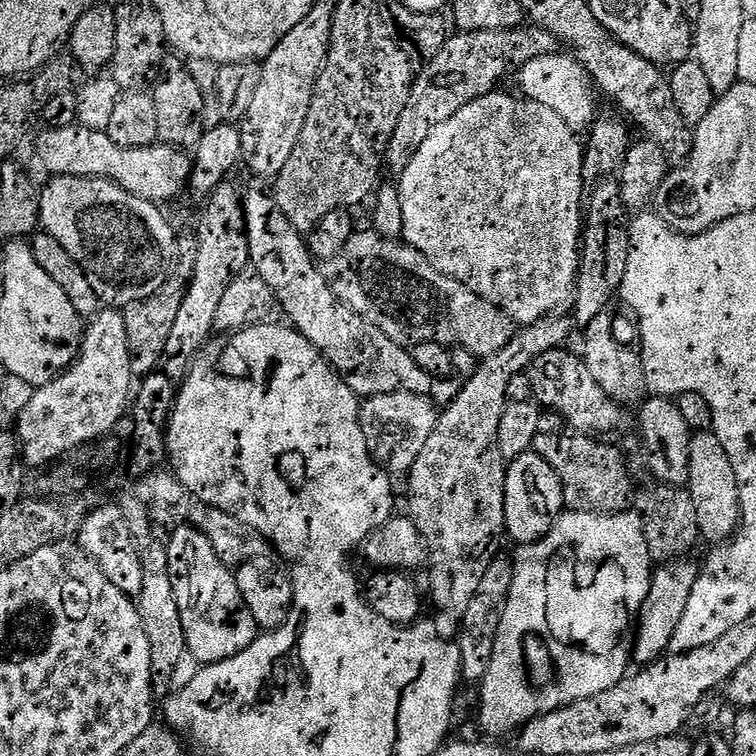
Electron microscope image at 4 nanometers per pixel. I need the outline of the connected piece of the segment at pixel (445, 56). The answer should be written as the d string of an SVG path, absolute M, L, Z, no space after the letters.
M539 26L524 27L485 32L461 31L459 34L449 35L440 53L419 69L409 102L406 103L397 129L390 138L386 164L388 168L393 168L393 173L403 172L409 156L420 149L422 142L426 142L432 129L454 118L454 114L458 114L462 106L470 106L470 102L492 95L515 68L523 69L532 60L553 55L557 51L558 41L546 29Z

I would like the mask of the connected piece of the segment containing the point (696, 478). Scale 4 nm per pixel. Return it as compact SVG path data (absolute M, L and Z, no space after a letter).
M711 430L700 432L697 436L695 433L688 443L687 454L686 476L689 480L688 484L686 480L686 488L692 493L700 535L705 541L727 541L733 535L731 532L736 528L736 519L739 518L740 512L742 516L742 492L736 483L734 466L730 466L730 458L726 458L722 442L718 442L716 433Z

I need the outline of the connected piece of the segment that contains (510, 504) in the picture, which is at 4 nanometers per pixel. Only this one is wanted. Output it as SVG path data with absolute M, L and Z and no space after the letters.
M535 451L517 456L507 465L505 474L505 524L507 535L517 540L517 545L533 544L541 540L555 526L565 511L564 489L555 470Z

